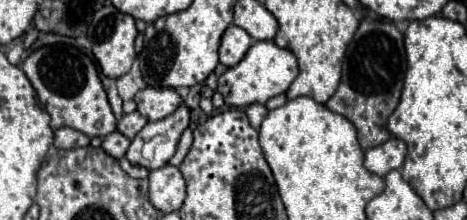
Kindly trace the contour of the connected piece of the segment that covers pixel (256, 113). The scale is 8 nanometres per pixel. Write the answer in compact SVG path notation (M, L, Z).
M255 103L255 105L251 105L251 107L247 109L249 123L251 123L251 127L255 127L255 129L259 129L261 121L265 119L265 115L267 115L267 107L265 107L265 105L259 105L259 103Z

